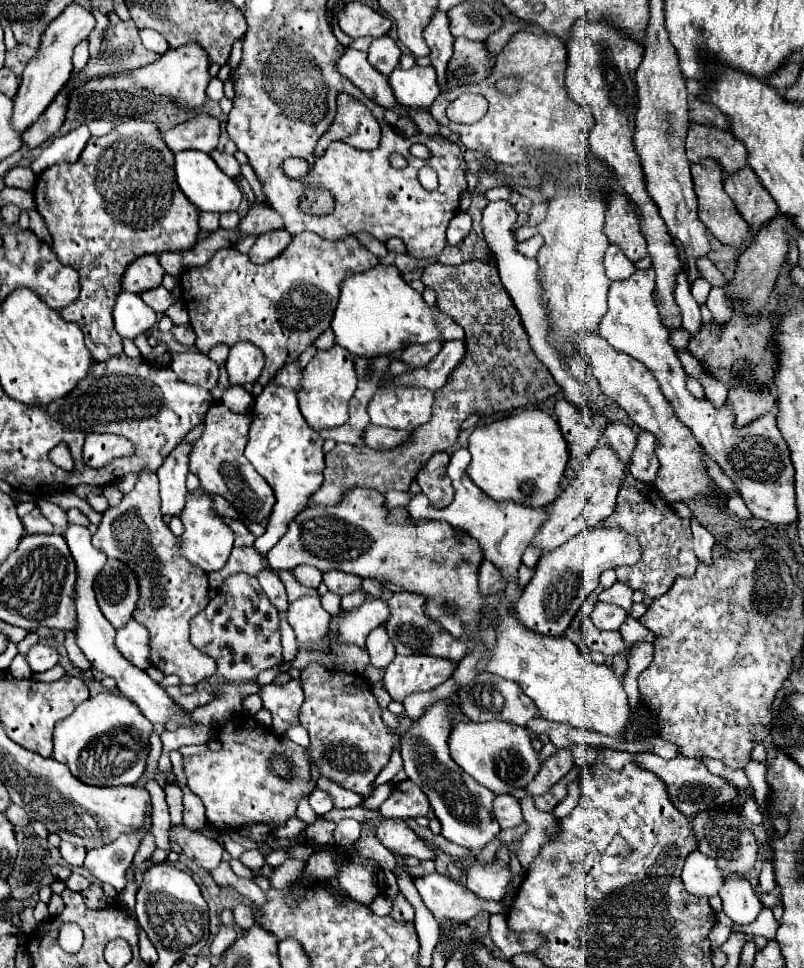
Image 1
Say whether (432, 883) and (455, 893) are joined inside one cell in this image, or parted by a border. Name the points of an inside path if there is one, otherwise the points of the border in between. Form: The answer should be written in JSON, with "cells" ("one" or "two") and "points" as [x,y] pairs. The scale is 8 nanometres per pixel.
{"cells":"one","points":[[444,887]]}

